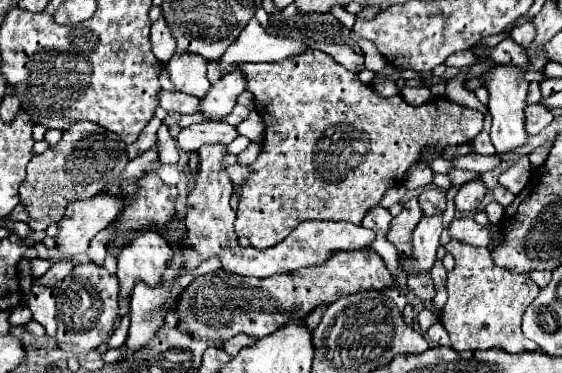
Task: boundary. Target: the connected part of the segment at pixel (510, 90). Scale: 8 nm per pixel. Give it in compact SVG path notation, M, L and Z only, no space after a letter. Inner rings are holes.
M495 66L485 74L485 86L489 88L489 112L493 116L491 126L491 142L497 154L509 154L525 146L527 130L525 130L525 106L527 106L527 82L521 76L521 68L513 66Z

